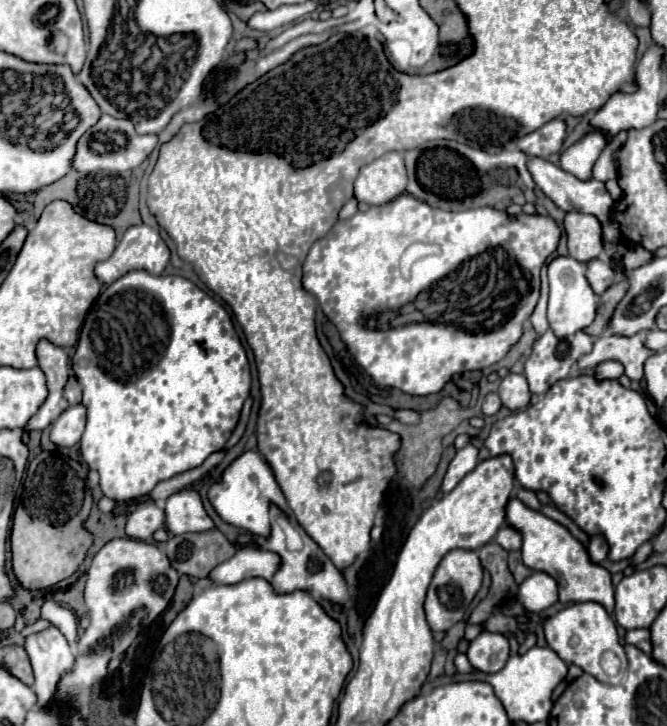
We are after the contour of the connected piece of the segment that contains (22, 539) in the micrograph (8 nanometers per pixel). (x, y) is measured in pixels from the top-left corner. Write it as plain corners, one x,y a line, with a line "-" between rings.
84,497
84,511
76,515
76,527
52,527
38,519
32,519
24,507
14,511
12,531
10,531
10,551
12,551
12,571
24,589
46,589
62,579
68,579
84,561
88,547
92,545
92,535
82,529
84,519
90,513
92,497

